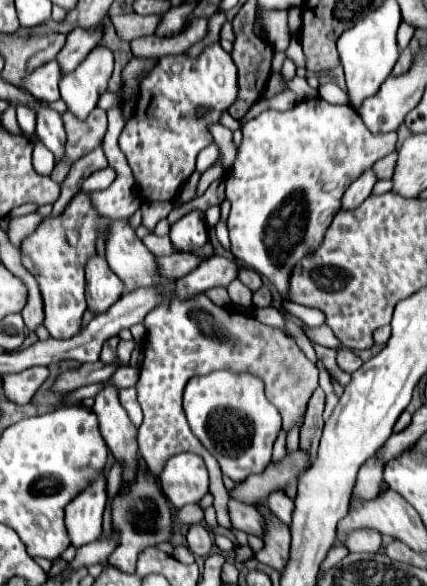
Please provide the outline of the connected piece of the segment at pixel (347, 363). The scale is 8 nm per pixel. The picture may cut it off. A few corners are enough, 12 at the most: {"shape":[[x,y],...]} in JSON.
{"shape":[[351,349],[337,351],[337,363],[343,371],[353,373],[361,367],[361,357]]}

